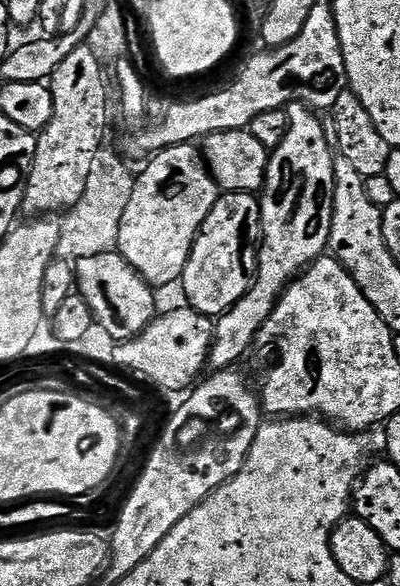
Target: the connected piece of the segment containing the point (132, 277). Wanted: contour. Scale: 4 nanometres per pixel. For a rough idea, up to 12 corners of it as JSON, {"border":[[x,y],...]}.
{"border":[[116,250],[75,263],[76,290],[113,341],[158,314],[154,288]]}

